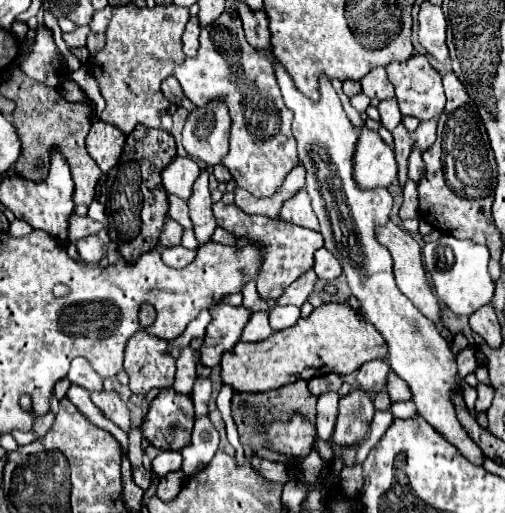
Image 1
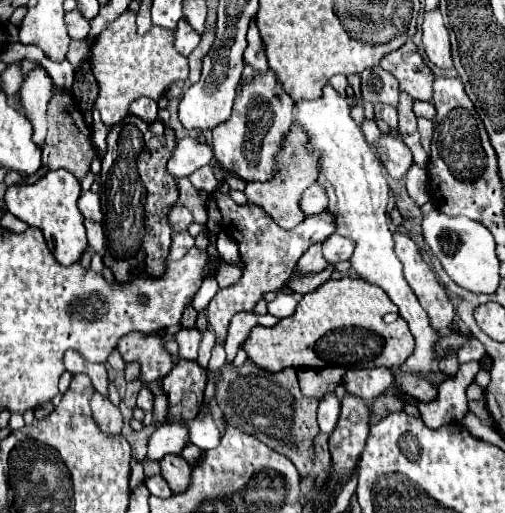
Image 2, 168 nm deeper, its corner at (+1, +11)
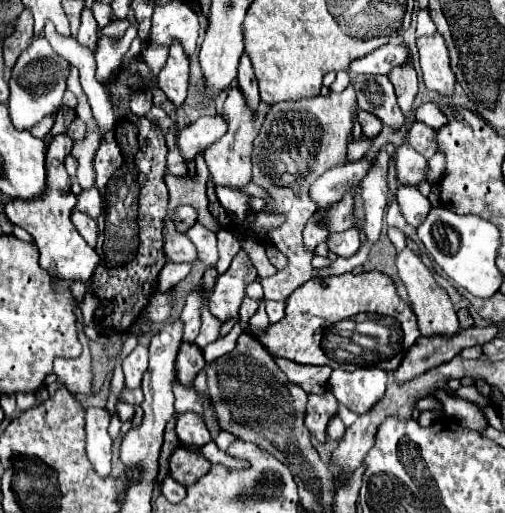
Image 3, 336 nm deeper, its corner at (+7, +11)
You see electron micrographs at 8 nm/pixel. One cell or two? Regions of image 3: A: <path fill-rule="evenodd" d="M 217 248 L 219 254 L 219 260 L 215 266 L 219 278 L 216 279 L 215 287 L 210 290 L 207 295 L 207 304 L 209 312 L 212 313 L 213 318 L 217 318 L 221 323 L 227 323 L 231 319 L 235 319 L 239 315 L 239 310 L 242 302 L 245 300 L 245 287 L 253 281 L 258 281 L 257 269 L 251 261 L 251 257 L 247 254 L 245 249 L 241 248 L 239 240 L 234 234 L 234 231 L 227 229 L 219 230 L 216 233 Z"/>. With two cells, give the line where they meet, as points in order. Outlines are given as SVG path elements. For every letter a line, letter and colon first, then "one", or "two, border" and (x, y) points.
A: two, border (241, 249), (234, 255), (226, 271), (219, 274)

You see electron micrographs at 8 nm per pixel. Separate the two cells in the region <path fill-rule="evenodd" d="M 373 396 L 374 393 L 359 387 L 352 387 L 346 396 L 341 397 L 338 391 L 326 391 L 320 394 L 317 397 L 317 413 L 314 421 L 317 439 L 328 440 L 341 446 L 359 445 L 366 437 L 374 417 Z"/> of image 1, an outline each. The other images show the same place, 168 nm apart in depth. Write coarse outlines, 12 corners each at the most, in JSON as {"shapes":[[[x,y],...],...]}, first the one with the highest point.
{"shapes":[[[374,393],[341,396],[333,444],[359,445],[374,417]],[[338,391],[317,397],[317,439],[331,441]]]}

